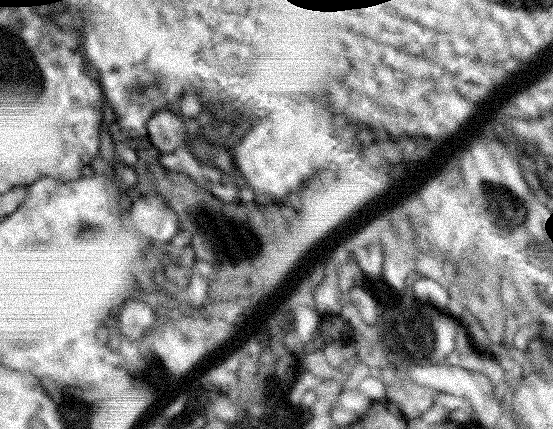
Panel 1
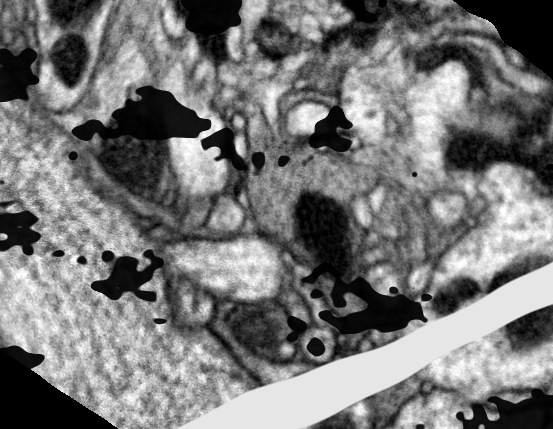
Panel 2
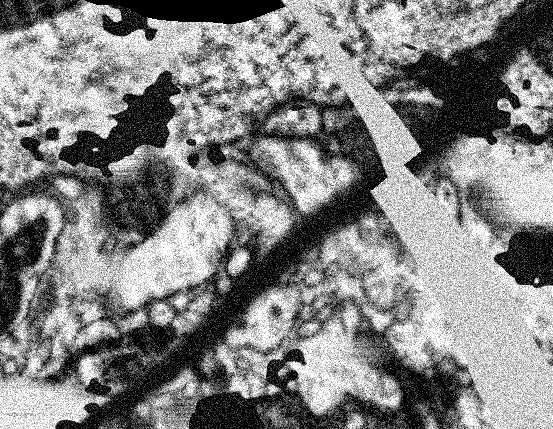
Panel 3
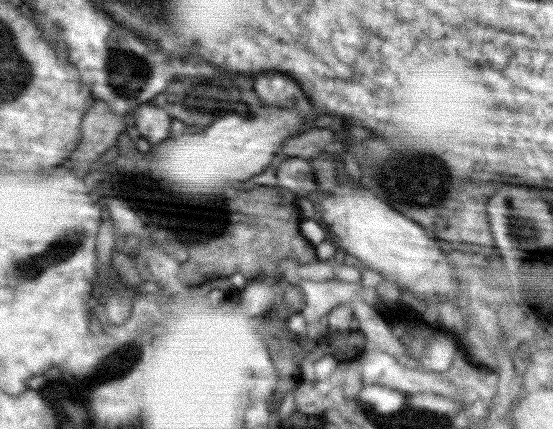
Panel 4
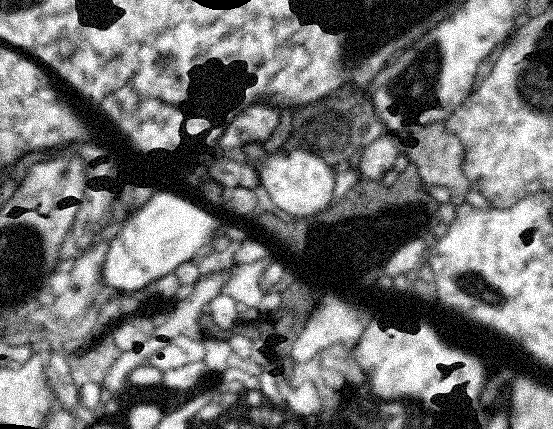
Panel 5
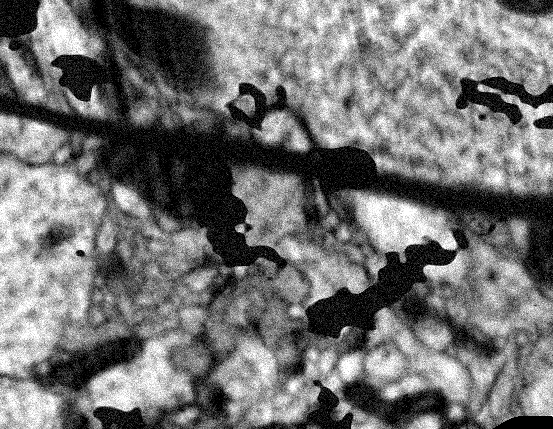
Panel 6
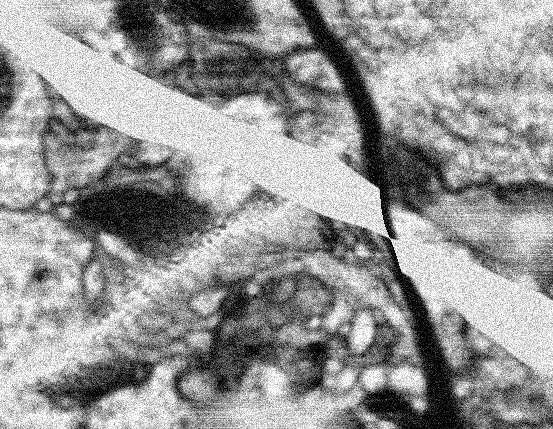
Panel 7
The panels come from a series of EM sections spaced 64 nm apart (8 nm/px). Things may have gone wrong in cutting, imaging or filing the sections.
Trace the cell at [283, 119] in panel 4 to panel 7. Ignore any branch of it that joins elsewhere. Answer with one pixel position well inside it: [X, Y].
[221, 172]

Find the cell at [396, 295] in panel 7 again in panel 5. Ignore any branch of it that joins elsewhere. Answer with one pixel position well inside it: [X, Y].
[187, 273]

